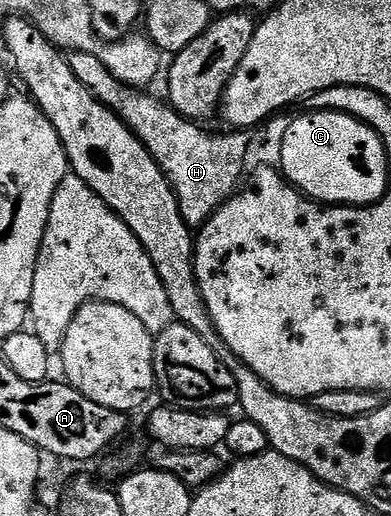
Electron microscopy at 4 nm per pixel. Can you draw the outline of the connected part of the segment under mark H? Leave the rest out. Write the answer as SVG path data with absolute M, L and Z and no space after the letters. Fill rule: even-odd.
M72 51L68 55L71 72L83 83L83 88L87 88L104 106L111 108L127 124L127 128L144 144L147 152L151 152L153 159L159 164L159 168L167 176L175 196L179 200L179 212L183 220L190 228L200 228L205 225L216 210L223 205L228 198L233 197L238 191L241 159L246 159L246 138L238 135L232 136L230 132L223 134L212 134L209 130L204 130L204 125L190 122L179 112L175 112L168 101L156 98L153 94L145 94L144 89L136 86L129 86L121 82L107 70L103 61L96 58L91 52Z

